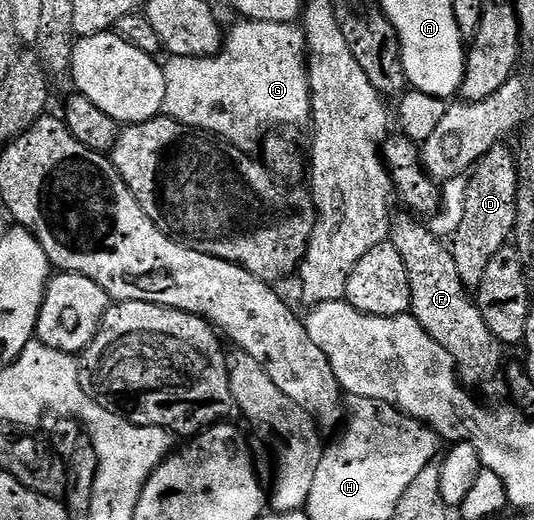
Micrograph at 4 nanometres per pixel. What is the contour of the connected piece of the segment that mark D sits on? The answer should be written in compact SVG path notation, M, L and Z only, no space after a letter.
M504 144L493 147L473 169L469 177L470 184L467 183L466 186L464 219L450 244L453 261L456 262L460 278L472 290L477 289L480 279L484 278L484 273L489 262L492 262L493 255L498 250L507 247L513 237L517 210L517 170L515 155L512 150L509 151L506 147L507 145Z

